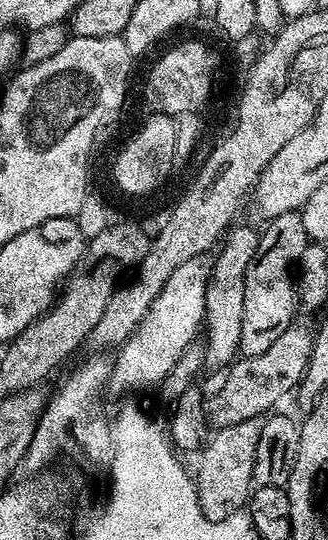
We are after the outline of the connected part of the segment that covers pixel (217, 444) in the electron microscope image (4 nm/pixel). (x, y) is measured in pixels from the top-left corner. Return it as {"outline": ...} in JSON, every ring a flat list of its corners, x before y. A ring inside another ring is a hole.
{"outline":[[260,418,240,421,229,428,214,430,211,438,199,452,201,460,195,470,197,497,199,505,207,513,224,513,233,515,248,504,254,490,253,470,255,469,255,449,261,436],[221,511,221,512,213,512]]}

